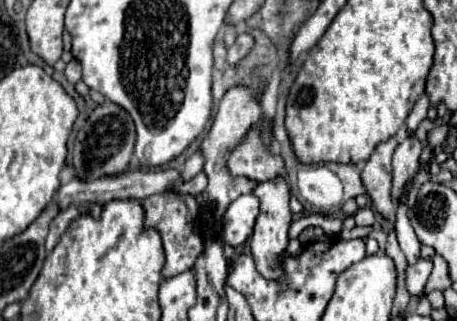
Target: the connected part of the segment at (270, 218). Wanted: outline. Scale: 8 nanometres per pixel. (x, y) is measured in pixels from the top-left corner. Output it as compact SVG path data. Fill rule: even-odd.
M273 179L265 183L257 183L253 191L261 201L261 215L257 217L255 231L251 237L251 253L255 257L255 265L263 277L283 277L283 269L279 269L279 257L287 251L289 245L289 227L291 227L291 209L289 209L289 189L285 179Z

